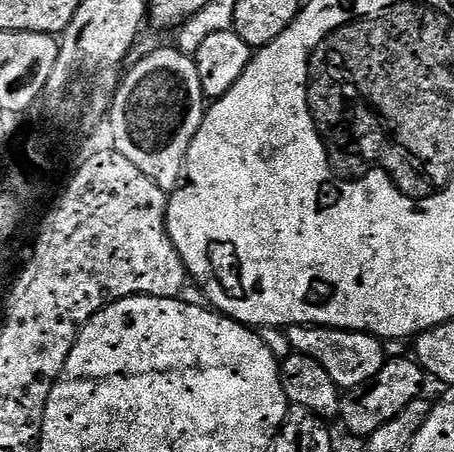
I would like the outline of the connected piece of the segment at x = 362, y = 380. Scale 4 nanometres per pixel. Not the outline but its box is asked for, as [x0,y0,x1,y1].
[289,326,388,390]

